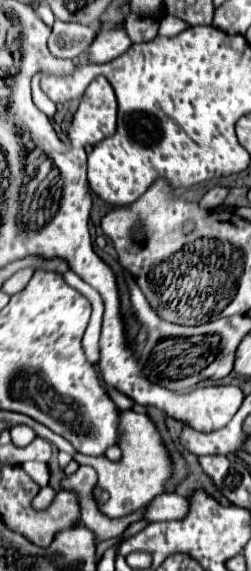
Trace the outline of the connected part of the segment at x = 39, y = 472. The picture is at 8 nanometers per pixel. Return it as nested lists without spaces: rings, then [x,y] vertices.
[[[28,461],[21,467],[40,487],[49,484],[50,477],[47,464],[38,461]]]

